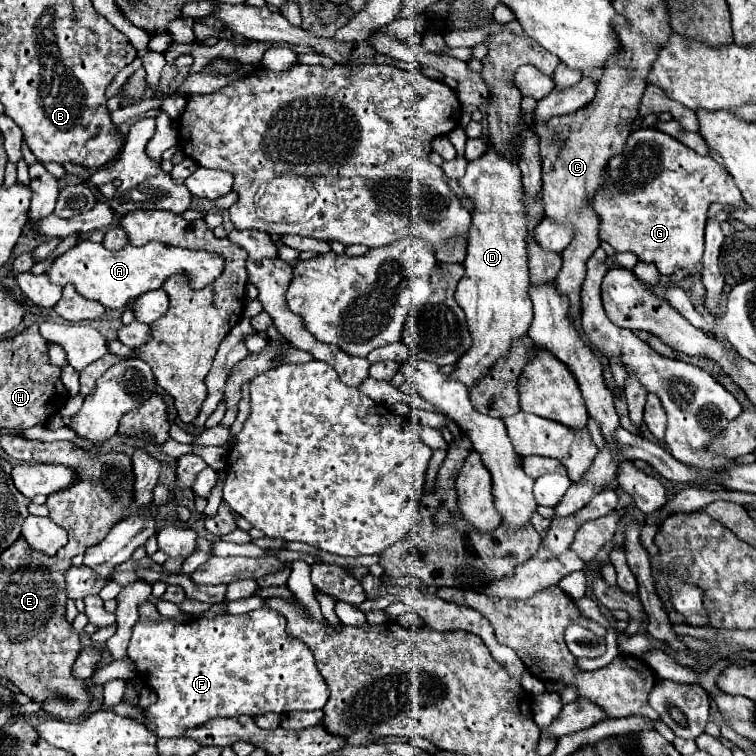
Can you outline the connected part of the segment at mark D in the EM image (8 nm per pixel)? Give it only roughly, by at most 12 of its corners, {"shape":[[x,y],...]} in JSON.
{"shape":[[493,147],[459,179],[475,203],[455,299],[471,387],[533,321],[523,183]]}

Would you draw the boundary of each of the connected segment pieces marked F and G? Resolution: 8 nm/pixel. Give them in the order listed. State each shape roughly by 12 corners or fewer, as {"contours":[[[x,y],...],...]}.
{"contours":[[[269,607],[129,641],[147,727],[323,709],[309,647]],[[633,131],[589,205],[599,239],[693,275],[731,173]]]}

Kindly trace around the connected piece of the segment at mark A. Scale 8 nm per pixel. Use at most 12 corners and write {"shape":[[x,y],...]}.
{"shape":[[79,241],[45,273],[121,309],[187,273],[201,289],[223,271],[215,253],[147,243],[109,251]]}

